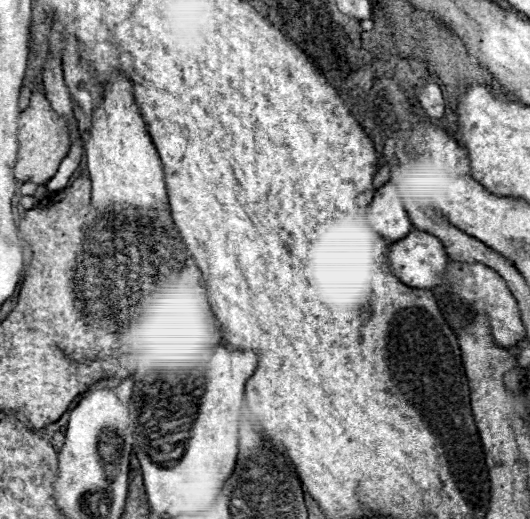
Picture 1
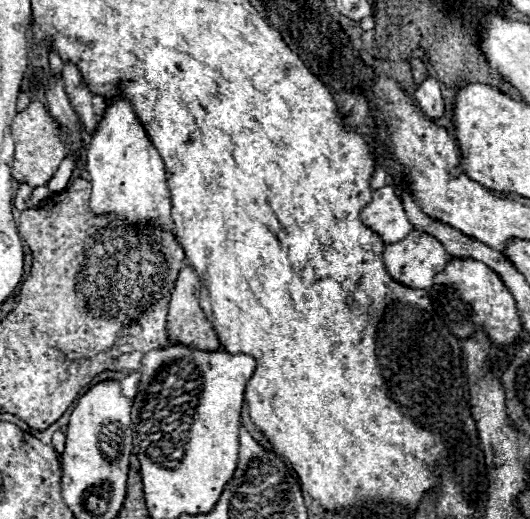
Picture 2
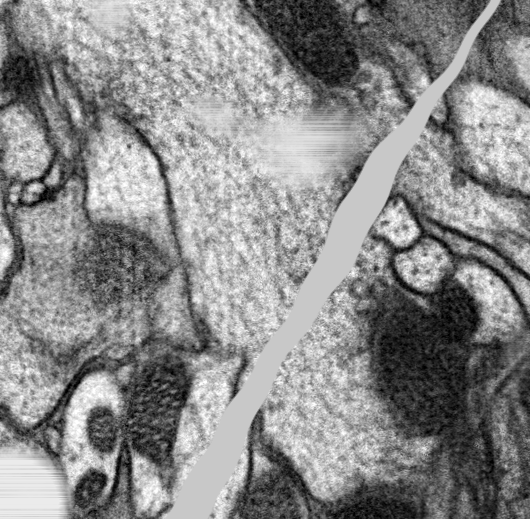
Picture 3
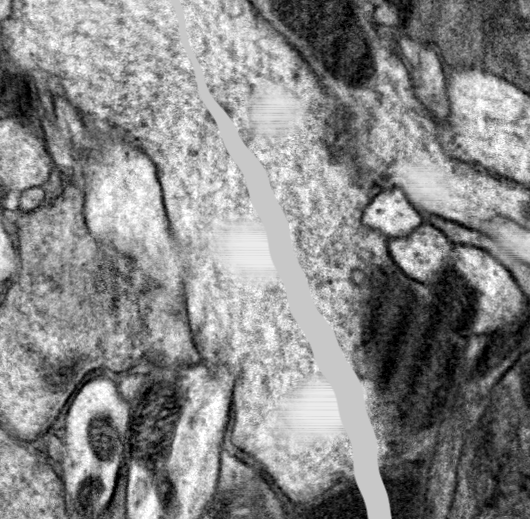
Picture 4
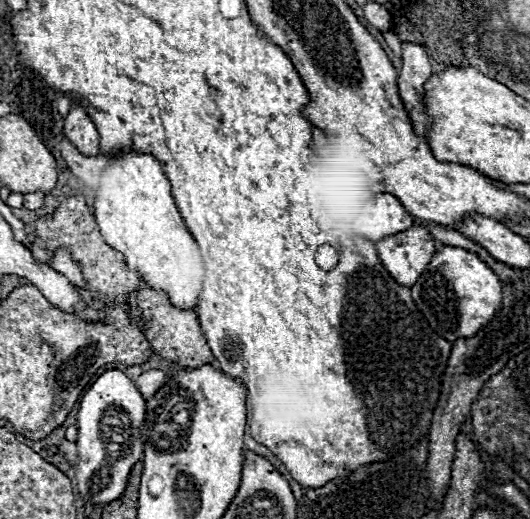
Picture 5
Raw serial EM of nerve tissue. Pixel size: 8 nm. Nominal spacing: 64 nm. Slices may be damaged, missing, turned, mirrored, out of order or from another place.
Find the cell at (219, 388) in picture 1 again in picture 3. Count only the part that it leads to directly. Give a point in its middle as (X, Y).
(174, 470)

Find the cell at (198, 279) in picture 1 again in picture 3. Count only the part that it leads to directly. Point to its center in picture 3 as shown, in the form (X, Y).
(171, 319)

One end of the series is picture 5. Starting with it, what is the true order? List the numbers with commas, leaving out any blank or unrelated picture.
5, 4, 3, 2, 1

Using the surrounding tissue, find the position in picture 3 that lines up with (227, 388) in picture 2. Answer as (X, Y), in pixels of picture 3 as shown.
(215, 381)

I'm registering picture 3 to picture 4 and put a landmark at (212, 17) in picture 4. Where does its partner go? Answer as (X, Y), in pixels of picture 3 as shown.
(199, 11)

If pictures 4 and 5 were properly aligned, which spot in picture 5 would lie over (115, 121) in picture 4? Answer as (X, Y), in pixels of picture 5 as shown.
(125, 118)

